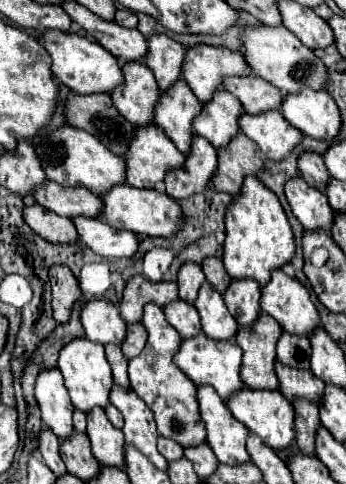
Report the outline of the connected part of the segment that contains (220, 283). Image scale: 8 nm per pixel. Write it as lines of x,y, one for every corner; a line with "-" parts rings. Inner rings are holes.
205,257
203,263
201,263
201,269
203,269
207,281
209,281
219,293
225,293
225,289
227,289
229,283
231,283
231,277
225,273
225,267
223,267
221,257

